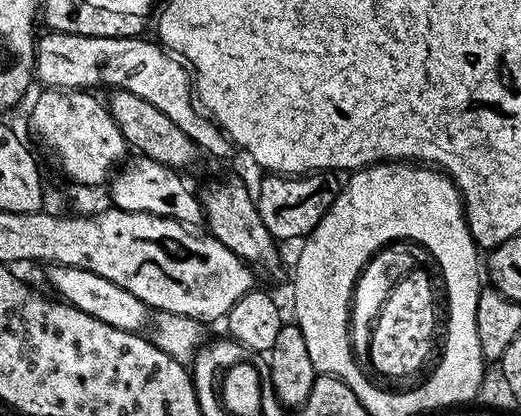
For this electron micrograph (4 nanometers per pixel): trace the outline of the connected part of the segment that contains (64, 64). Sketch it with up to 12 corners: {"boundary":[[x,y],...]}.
{"boundary":[[41,34],[48,89],[108,87],[166,113],[201,152],[234,144],[183,59],[148,37]]}

